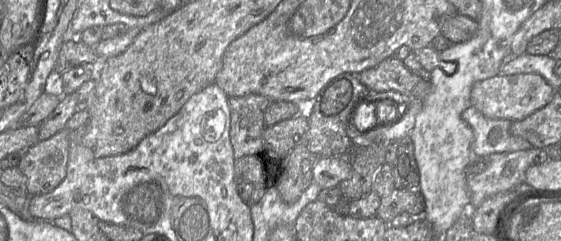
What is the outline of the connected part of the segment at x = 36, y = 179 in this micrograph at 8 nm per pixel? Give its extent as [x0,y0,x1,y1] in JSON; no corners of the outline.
[18,128,70,196]

